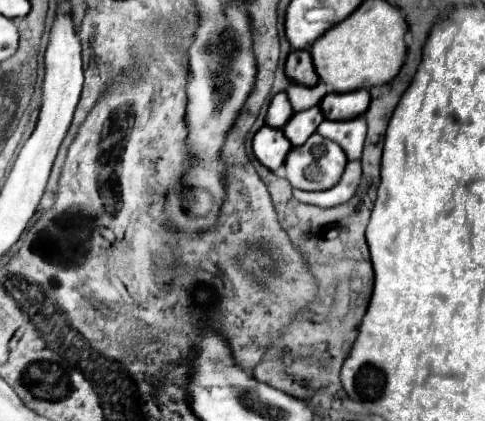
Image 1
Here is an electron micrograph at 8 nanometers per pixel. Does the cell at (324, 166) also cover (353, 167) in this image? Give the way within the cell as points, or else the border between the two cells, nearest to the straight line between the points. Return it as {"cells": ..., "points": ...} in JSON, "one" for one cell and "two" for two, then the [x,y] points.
{"cells":"two","points":[[294,188],[312,192],[329,190],[341,180],[348,161]]}

